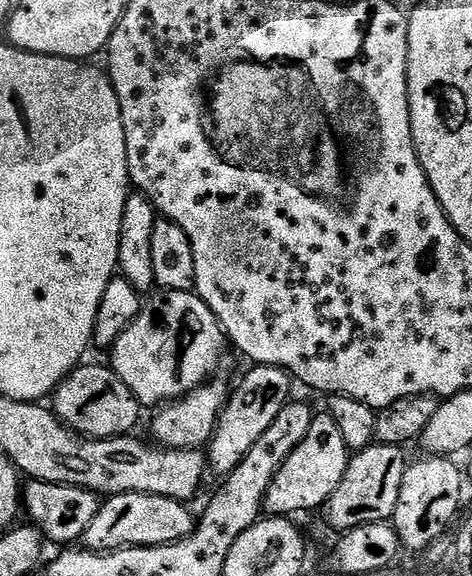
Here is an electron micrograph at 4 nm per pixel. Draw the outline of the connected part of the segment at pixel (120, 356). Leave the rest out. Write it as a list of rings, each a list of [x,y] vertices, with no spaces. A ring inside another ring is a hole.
[[[166,290],[157,293],[153,302],[143,303],[140,315],[122,332],[122,336],[110,348],[112,362],[110,368],[130,388],[130,392],[140,402],[141,407],[163,407],[178,398],[184,398],[213,377],[224,358],[226,339],[220,321],[208,305],[196,293],[186,290]]]

